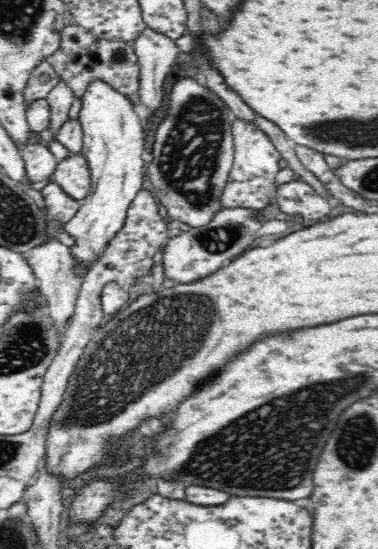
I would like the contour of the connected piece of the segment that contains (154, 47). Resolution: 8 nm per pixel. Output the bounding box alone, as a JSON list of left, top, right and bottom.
[131,27,180,115]

